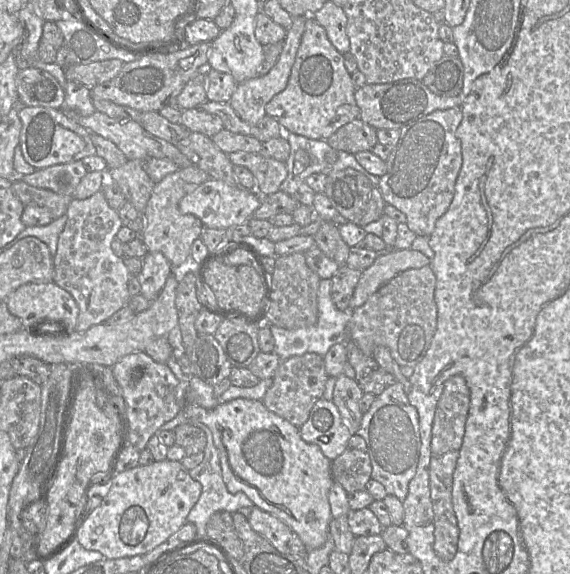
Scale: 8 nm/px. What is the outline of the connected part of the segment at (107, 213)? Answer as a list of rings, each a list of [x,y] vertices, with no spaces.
[[[102,190],[83,200],[72,198],[65,215],[67,220],[58,238],[57,252],[53,256],[53,282],[70,293],[78,304],[79,315],[75,330],[84,332],[95,325],[104,323],[114,313],[129,304],[131,296],[128,291],[128,282],[132,275],[124,265],[123,259],[116,256],[111,249],[111,243],[122,227],[122,222],[118,211],[108,205]]]

